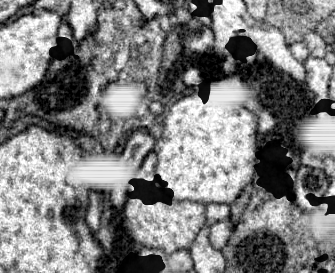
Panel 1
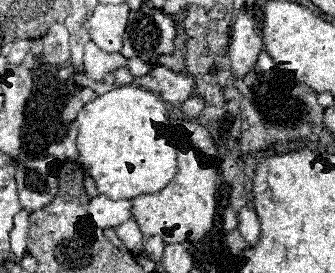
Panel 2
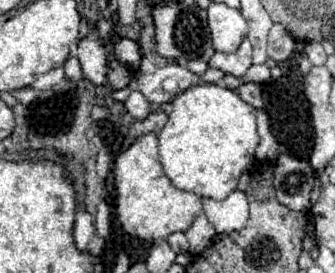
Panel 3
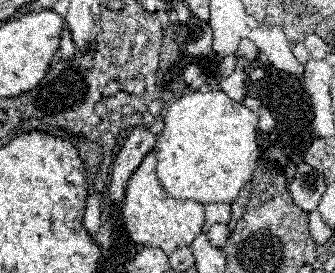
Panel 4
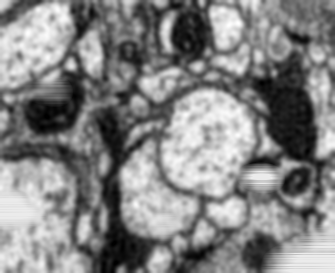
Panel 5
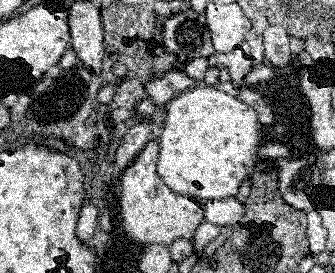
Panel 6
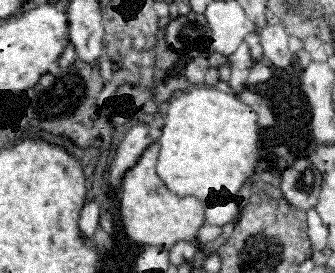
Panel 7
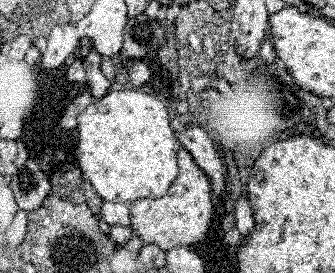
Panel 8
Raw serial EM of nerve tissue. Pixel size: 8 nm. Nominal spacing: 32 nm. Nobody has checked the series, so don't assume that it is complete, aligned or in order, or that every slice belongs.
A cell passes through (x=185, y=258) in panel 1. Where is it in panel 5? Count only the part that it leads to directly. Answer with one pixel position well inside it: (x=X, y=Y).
(x=180, y=243)

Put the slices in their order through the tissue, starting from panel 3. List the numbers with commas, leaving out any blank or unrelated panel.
3, 5, 2, 6, 7, 8, 4, 1

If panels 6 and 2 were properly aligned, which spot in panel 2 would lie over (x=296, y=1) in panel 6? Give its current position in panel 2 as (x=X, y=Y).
(x=38, y=1)

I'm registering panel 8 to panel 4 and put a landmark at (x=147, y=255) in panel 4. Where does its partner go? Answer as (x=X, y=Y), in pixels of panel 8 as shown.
(x=187, y=255)

